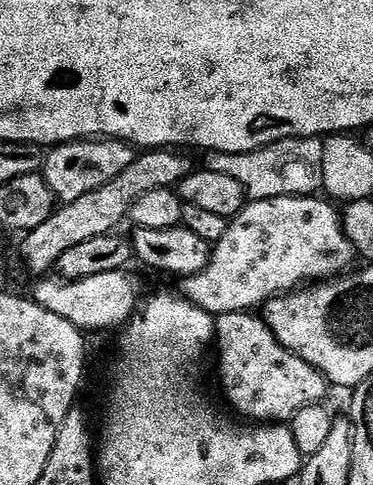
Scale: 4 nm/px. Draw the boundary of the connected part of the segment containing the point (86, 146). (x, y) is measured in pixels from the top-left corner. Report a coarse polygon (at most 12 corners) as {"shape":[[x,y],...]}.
{"shape":[[123,140],[62,142],[42,173],[73,202],[134,164]]}

